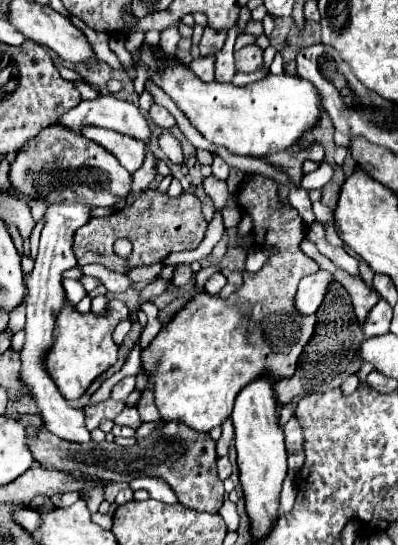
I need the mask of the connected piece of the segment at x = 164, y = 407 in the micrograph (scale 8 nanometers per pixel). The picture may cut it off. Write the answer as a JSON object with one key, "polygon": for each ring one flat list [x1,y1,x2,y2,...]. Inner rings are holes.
{"polygon":[[254,175,238,189,238,205,254,219,256,245,276,247,276,253,270,255,258,273,244,273,242,287,228,299,220,299,218,295,208,295,204,291,196,293,142,351,142,369,150,377,154,375,154,403,164,421,178,421,196,431,208,433,212,427,222,425,222,421,230,417,234,397,244,385,248,385,248,381,254,381,254,377,260,377,262,373,268,373,274,379,294,373,298,355,312,337,316,323,314,315,302,317,296,313,294,295,300,279,318,273,320,267,298,249,298,243,304,239,304,221,298,211,290,207,286,197,288,187,262,175]]}

